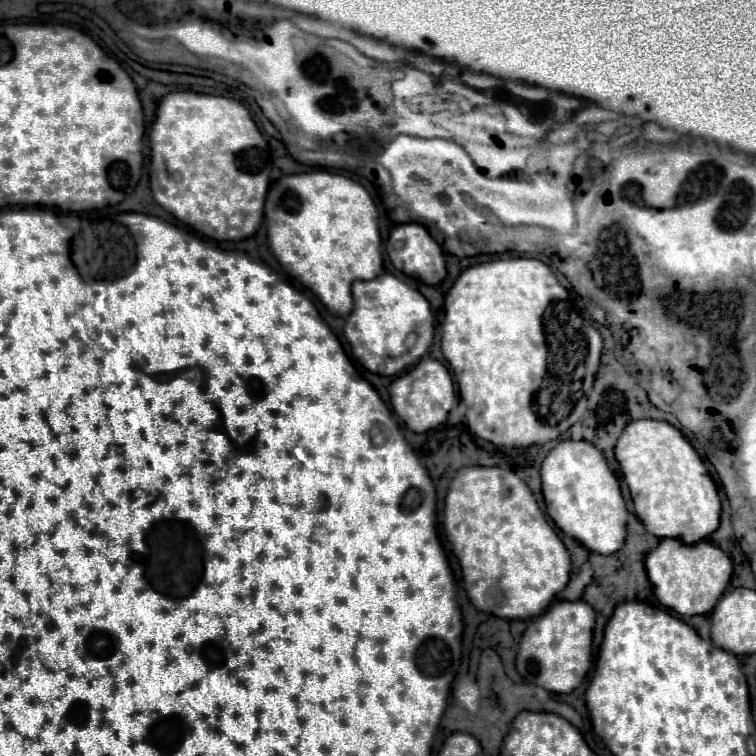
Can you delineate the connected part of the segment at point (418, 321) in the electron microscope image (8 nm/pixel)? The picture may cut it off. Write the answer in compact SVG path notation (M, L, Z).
M381 274L373 280L353 282L353 300L355 308L345 322L343 334L361 366L373 374L395 376L427 354L435 325L429 302L419 290L407 286L393 274Z

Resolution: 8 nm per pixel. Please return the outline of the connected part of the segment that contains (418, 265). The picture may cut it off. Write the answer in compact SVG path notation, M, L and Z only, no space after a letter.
M421 224L395 226L385 250L397 270L407 276L417 276L425 284L435 286L447 274L441 246Z

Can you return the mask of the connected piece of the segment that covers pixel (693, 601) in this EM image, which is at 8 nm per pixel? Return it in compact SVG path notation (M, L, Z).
M663 538L659 546L647 554L645 568L657 600L663 606L685 616L709 614L715 608L719 596L725 592L733 572L731 560L715 544L701 540L689 546L675 538Z

